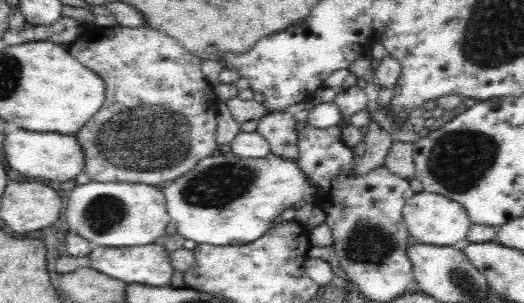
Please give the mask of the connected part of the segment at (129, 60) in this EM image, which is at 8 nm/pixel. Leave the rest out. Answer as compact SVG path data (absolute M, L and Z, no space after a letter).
M119 23L112 27L95 27L92 25L86 26L84 33L70 43L68 51L73 58L79 60L82 65L85 65L85 68L89 68L89 70L97 73L97 75L101 76L101 79L105 80L105 100L101 110L97 110L97 114L79 132L74 134L77 143L81 144L81 149L83 149L85 164L82 174L87 174L91 180L103 180L103 182L113 180L113 182L133 182L133 184L135 182L143 182L143 184L155 186L155 184L161 184L161 182L175 180L175 178L183 176L200 160L211 156L211 152L218 146L215 143L216 118L213 113L219 100L216 97L214 87L205 81L203 73L201 73L202 60L191 56L191 53L187 52L183 45L177 44L173 38L165 36L159 30L151 30L147 26L129 28L119 25Z

